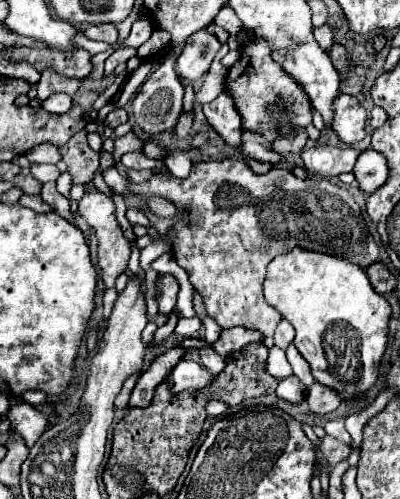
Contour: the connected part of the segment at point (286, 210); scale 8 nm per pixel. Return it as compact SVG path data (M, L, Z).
M233 156L219 162L215 160L195 162L191 174L185 180L175 178L173 174L155 174L147 182L131 184L115 170L115 166L103 170L103 180L115 194L123 198L129 194L139 196L143 200L151 196L159 196L175 204L177 212L171 218L159 218L157 214L149 212L145 202L141 202L139 208L149 218L151 226L155 226L161 234L167 234L173 238L175 262L181 268L185 268L185 272L189 274L189 282L203 298L207 314L221 328L243 326L243 328L259 330L265 336L273 336L273 330L283 316L273 306L269 306L263 298L265 270L267 270L267 264L277 254L287 254L295 246L301 250L315 250L329 256L345 258L351 264L361 266L363 270L379 262L379 248L365 226L365 220L361 216L361 210L355 198L349 194L345 186L339 186L329 178L307 176L305 180L299 180L297 176L291 174L291 170L283 170L283 168L271 168L267 174L255 174L241 158Z

